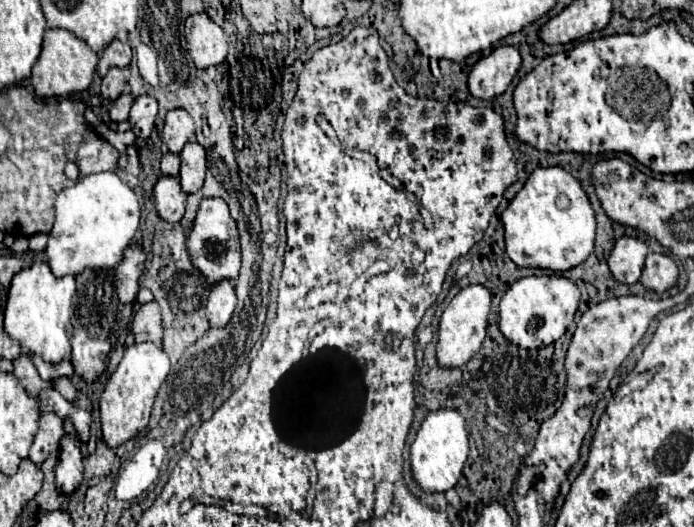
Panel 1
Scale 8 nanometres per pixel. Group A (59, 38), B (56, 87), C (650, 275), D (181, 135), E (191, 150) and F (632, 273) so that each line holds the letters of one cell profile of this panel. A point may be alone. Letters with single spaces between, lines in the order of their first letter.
A B
C
D
E
F

